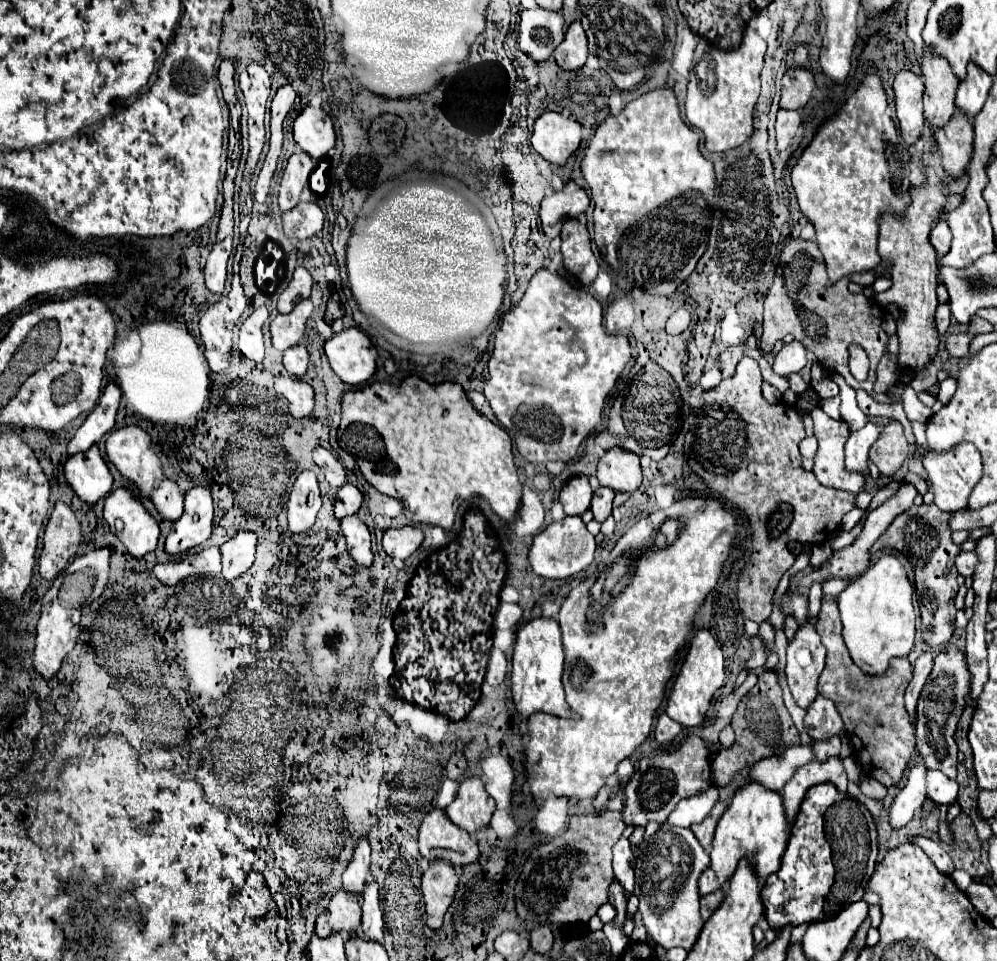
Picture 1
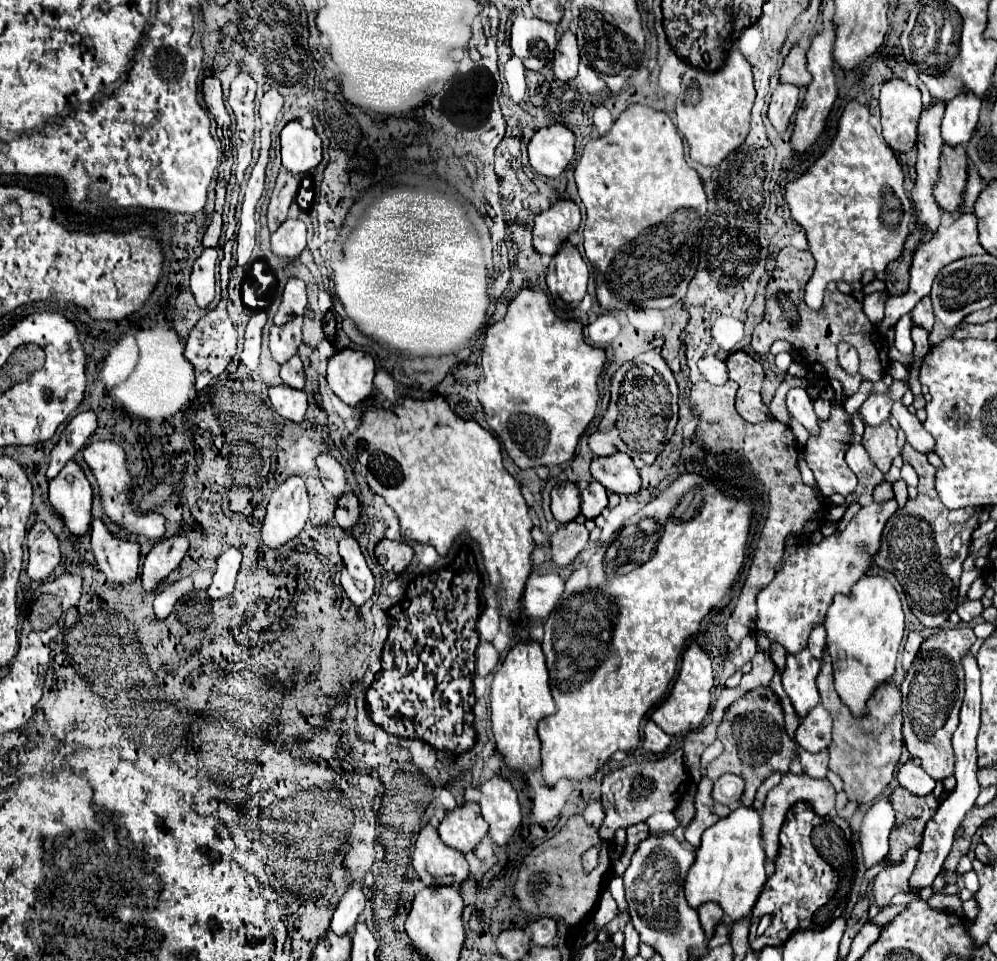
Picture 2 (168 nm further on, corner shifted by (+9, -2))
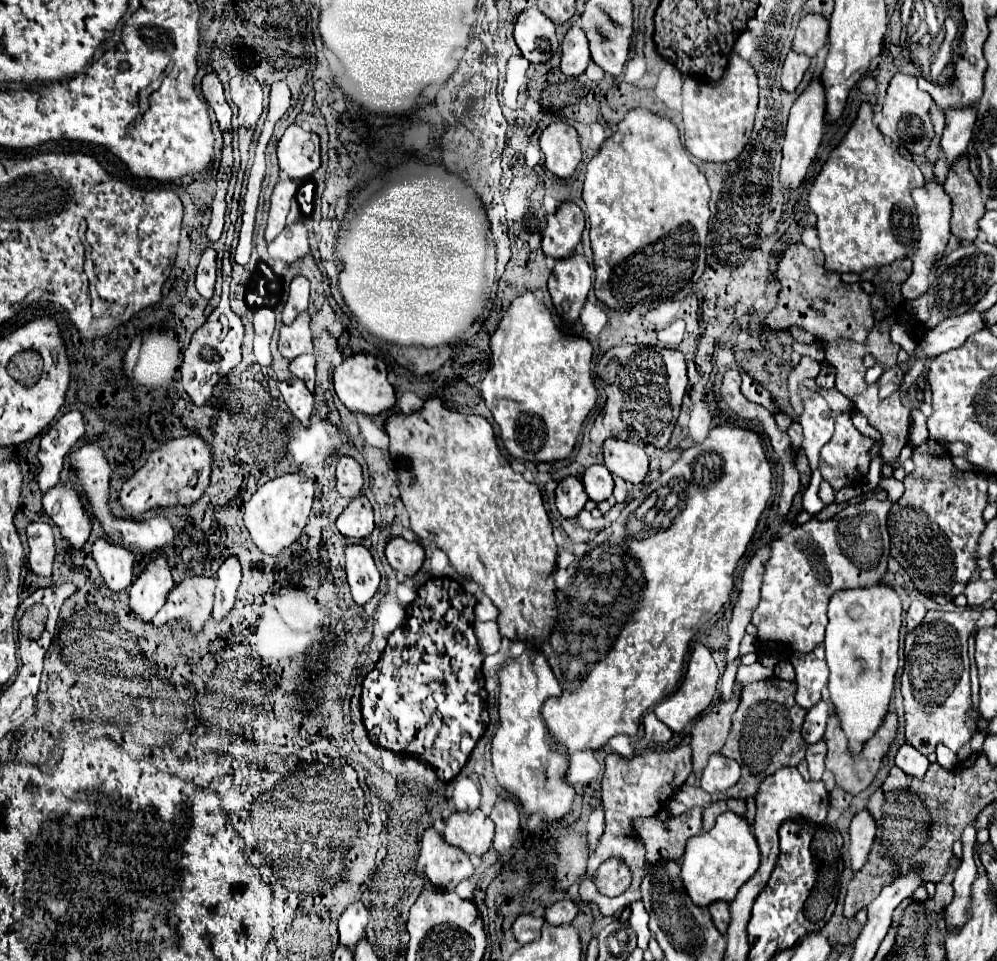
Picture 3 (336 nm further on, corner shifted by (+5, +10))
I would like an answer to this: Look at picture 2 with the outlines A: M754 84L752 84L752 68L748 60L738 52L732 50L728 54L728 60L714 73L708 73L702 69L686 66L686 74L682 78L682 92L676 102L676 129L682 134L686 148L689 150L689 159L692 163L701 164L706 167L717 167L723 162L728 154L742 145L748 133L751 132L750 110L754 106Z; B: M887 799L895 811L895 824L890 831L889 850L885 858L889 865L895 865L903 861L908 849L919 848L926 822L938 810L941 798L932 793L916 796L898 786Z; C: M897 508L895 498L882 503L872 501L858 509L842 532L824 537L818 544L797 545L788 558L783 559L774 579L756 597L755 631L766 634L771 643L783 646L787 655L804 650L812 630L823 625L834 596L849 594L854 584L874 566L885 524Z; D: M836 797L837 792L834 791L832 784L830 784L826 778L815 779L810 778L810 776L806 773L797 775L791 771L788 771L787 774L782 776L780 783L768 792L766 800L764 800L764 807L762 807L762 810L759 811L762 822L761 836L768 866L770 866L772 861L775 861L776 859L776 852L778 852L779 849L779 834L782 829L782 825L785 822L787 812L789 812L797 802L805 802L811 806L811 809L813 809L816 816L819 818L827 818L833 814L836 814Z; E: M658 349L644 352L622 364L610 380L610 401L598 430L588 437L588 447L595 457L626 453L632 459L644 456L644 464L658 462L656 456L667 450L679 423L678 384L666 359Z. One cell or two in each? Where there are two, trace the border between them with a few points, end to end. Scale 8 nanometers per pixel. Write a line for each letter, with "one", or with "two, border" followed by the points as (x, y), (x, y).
A: one
B: one
C: one
D: one
E: one

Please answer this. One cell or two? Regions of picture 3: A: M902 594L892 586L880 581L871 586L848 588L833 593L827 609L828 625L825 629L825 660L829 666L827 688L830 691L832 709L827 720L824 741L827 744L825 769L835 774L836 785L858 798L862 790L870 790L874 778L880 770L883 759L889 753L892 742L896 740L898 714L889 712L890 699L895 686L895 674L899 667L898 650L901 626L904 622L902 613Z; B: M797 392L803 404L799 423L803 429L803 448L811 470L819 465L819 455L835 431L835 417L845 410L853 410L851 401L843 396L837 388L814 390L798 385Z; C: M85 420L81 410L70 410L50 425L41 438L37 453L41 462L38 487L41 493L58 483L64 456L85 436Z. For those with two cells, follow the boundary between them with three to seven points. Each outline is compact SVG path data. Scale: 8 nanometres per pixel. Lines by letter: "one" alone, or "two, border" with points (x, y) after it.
A: two, border (832, 708), (837, 714), (848, 748), (852, 752), (856, 752), (873, 734), (888, 711)
B: two, border (818, 390), (827, 403), (835, 416)
C: one

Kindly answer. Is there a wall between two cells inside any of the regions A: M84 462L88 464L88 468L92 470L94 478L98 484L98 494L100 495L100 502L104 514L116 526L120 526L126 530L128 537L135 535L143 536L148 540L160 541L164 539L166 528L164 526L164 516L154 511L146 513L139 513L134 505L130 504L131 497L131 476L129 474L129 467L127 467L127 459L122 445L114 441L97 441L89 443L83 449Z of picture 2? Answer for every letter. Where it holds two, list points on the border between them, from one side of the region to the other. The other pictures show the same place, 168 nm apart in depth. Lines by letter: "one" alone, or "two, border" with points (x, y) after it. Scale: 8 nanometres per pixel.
A: one

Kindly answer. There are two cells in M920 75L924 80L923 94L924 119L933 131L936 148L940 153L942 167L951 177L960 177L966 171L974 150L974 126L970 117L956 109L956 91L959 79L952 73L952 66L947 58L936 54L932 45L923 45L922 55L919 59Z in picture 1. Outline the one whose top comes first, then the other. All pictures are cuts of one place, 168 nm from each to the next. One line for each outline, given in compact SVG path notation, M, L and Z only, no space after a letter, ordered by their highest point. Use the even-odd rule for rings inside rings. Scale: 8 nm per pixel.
M923 45L919 59L920 75L924 80L924 119L931 131L943 127L950 121L956 109L956 91L959 79L952 73L947 58L936 54L932 45Z
M955 109L950 121L935 129L933 136L945 172L953 178L962 176L967 171L974 150L972 119Z

